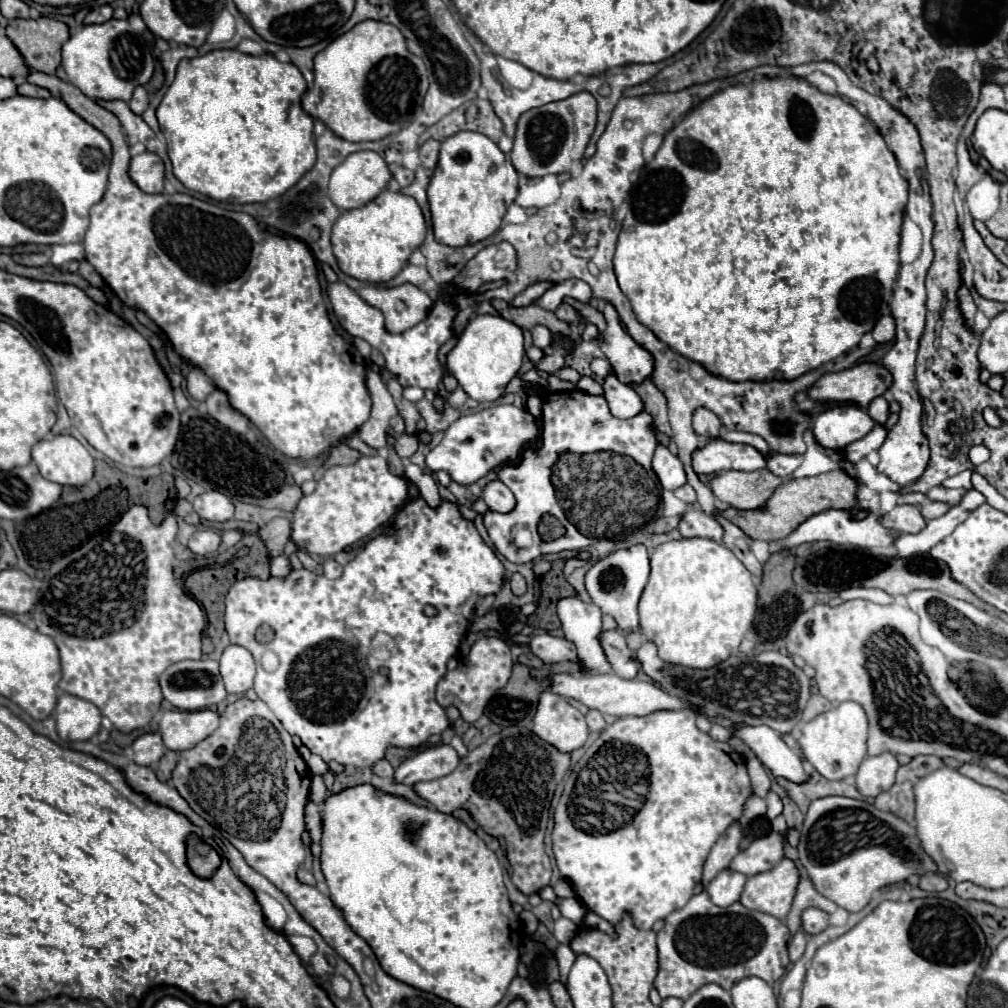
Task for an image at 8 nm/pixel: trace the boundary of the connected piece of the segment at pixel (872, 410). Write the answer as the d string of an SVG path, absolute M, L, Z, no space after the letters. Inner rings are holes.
M876 397L870 405L868 405L868 415L876 421L876 423L886 423L890 409L888 409L888 401L884 397Z

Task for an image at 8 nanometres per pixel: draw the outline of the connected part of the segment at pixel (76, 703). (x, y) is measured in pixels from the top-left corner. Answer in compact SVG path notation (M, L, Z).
M62 693L56 703L56 731L64 741L86 741L100 729L98 707L80 697Z

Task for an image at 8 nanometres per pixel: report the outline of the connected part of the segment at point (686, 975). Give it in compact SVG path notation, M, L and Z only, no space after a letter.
M730 825L706 857L702 875L704 889L694 895L682 909L670 913L664 919L664 927L656 933L658 975L654 979L654 987L662 999L686 999L708 983L716 983L722 989L730 991L738 981L752 975L772 985L786 973L786 967L790 963L786 951L788 927L780 923L780 919L760 911L750 911L742 903L732 903L722 909L716 907L708 897L708 883L738 855L740 839L740 825Z

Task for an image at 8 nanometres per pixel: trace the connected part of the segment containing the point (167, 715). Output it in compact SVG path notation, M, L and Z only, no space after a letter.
M164 711L160 719L160 735L166 749L184 751L206 739L218 727L218 713L202 711Z

